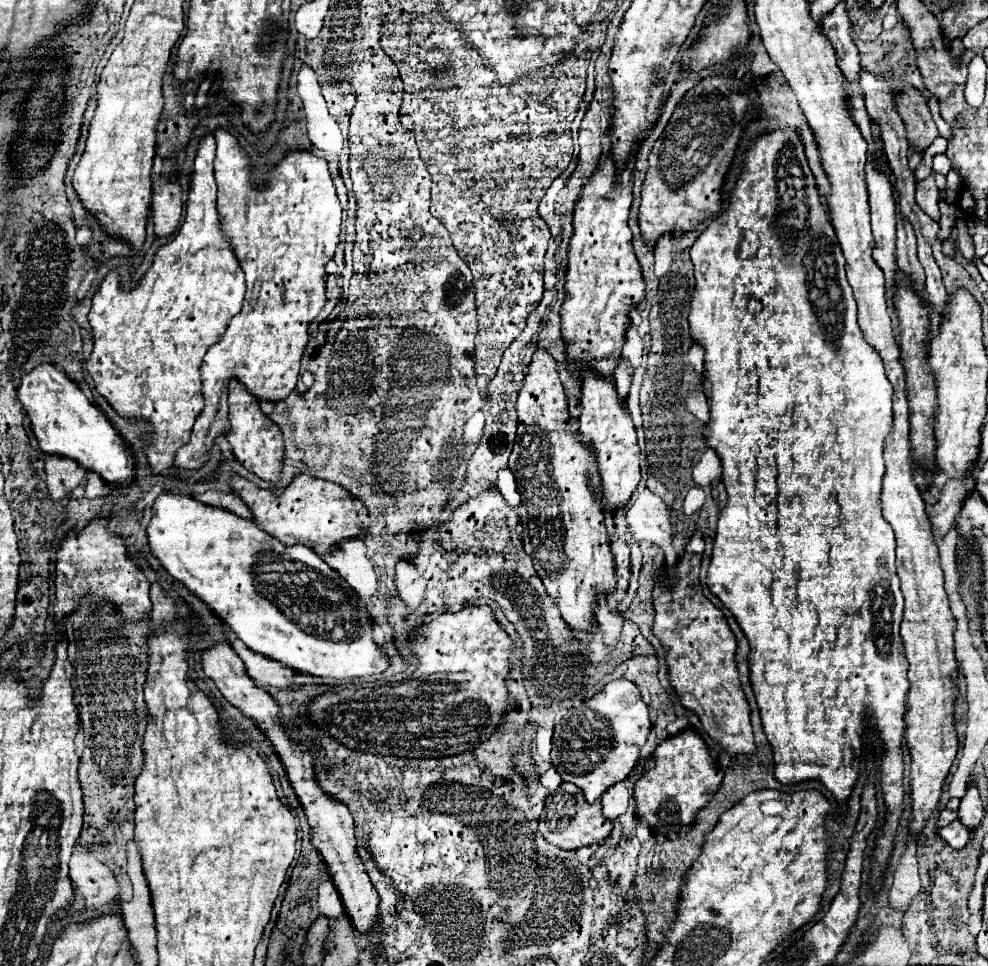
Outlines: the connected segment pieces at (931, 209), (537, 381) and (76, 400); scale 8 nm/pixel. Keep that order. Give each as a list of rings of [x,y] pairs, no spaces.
[[[932,176],[924,178],[922,182],[916,184],[916,202],[918,206],[932,218],[940,220],[940,210],[938,210],[938,186]]]
[[[538,350],[528,366],[528,374],[522,382],[522,390],[518,394],[518,438],[514,450],[510,454],[508,468],[516,478],[518,492],[522,496],[518,514],[522,524],[522,540],[524,552],[532,558],[538,576],[542,578],[548,596],[558,604],[560,616],[574,632],[586,632],[594,622],[594,604],[600,594],[608,596],[616,590],[616,574],[614,574],[614,556],[610,552],[610,544],[606,540],[604,512],[600,506],[598,494],[592,492],[592,486],[598,486],[598,470],[596,458],[590,448],[580,442],[580,434],[570,430],[570,414],[564,400],[564,388],[560,384],[556,362],[546,350]]]
[[[40,364],[32,372],[28,372],[26,376],[22,376],[22,382],[20,382],[20,388],[18,388],[18,400],[22,402],[22,406],[26,410],[26,416],[30,418],[30,428],[32,428],[32,432],[34,432],[34,436],[36,436],[38,446],[40,446],[42,452],[46,452],[46,454],[58,454],[58,456],[68,456],[68,458],[80,462],[82,466],[86,466],[88,470],[96,472],[106,484],[120,486],[120,484],[128,482],[128,476],[132,472],[132,456],[130,456],[128,446],[116,434],[114,426],[104,416],[104,412],[100,412],[84,396],[84,392],[78,388],[78,384],[72,382],[54,364]]]

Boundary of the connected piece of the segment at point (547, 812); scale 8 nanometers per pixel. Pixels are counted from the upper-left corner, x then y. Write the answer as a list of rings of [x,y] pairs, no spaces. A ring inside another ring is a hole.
[[[562,782],[546,798],[544,812],[542,812],[542,818],[538,822],[538,830],[546,838],[546,842],[554,844],[556,848],[578,850],[582,846],[604,842],[610,836],[610,832],[612,832],[612,822],[604,818],[600,800],[596,800],[594,804],[588,804],[584,800],[584,794],[582,794],[582,790],[578,786],[574,786],[570,782]]]

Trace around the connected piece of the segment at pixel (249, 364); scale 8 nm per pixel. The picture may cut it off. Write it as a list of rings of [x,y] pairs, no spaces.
[[[226,130],[216,132],[216,160],[214,160],[214,178],[218,186],[218,218],[220,230],[224,238],[234,248],[236,260],[246,274],[246,298],[242,312],[236,314],[226,334],[218,344],[214,344],[204,362],[200,366],[202,378],[202,394],[204,394],[204,410],[194,422],[190,442],[182,446],[174,456],[174,466],[182,470],[200,470],[208,458],[210,450],[218,436],[230,430],[228,422],[228,384],[230,380],[238,380],[244,388],[256,396],[258,400],[280,402],[294,388],[300,374],[300,360],[308,344],[308,326],[316,320],[320,310],[326,304],[326,264],[334,258],[334,252],[340,244],[340,224],[342,224],[342,206],[336,196],[328,164],[326,160],[310,154],[310,152],[288,152],[288,156],[274,168],[270,168],[270,180],[264,190],[256,190],[248,178],[252,176],[252,168],[248,168],[248,156],[240,148],[238,140],[230,136]]]

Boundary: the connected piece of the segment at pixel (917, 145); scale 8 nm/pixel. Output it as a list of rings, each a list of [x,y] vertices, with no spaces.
[[[904,90],[902,97],[900,95],[897,99],[896,108],[906,124],[908,144],[914,152],[924,152],[940,134],[928,110],[926,98],[918,90],[912,92]]]

